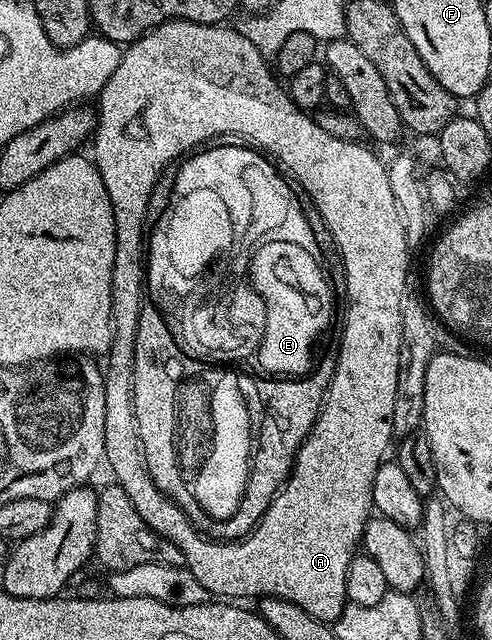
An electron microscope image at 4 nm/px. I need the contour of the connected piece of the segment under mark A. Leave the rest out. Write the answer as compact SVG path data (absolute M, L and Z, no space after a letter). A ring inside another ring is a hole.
M166 20L163 24L158 24L156 28L145 33L140 40L134 40L131 44L122 49L119 57L117 70L113 70L113 78L105 82L105 86L99 91L97 97L97 123L93 133L95 140L95 153L93 159L97 170L101 174L101 182L105 182L105 190L109 190L109 198L113 206L113 222L115 223L115 253L113 254L113 286L111 287L111 348L105 353L105 371L103 374L103 385L105 386L105 457L106 467L111 467L114 483L129 494L129 502L133 502L133 507L137 509L137 514L141 514L141 522L149 526L161 538L173 542L177 550L181 550L185 567L192 572L194 578L201 582L201 586L212 597L215 598L239 598L235 596L255 596L262 598L265 596L276 596L285 602L293 602L293 606L301 606L305 614L324 622L333 622L347 607L347 591L345 590L345 574L349 574L349 562L357 554L357 545L362 541L363 531L368 520L373 515L373 478L377 474L379 465L384 463L388 455L387 447L393 444L391 430L391 419L393 418L393 400L396 397L397 374L398 374L398 350L401 345L402 330L402 302L404 293L408 291L407 285L407 255L409 249L405 238L404 227L401 224L400 216L397 215L393 189L389 184L388 165L378 160L369 149L366 143L353 140L342 140L339 136L329 134L317 126L314 115L308 114L304 109L299 108L292 102L287 94L286 87L277 79L268 57L263 56L249 38L243 36L242 31L227 28L223 24L198 24L188 20ZM225 134L237 134L244 136L254 142L257 147L269 153L277 162L281 162L284 168L289 170L289 174L296 180L305 191L307 197L315 203L315 209L321 214L323 225L327 227L327 233L331 235L331 242L334 251L341 259L343 270L343 283L345 285L345 315L343 318L343 329L339 338L337 355L335 358L335 372L331 375L331 384L327 388L327 394L322 406L319 408L319 416L315 424L311 427L311 433L305 438L305 442L300 446L299 453L295 455L295 464L291 468L291 477L285 481L279 493L273 498L269 510L259 519L259 525L244 536L242 540L208 540L198 529L187 519L182 509L174 503L161 489L155 484L153 478L147 472L146 458L143 456L142 444L138 438L138 427L134 418L134 402L131 396L131 376L134 366L134 342L137 334L140 309L145 304L145 229L147 226L147 207L149 198L159 181L159 175L184 152L190 152L201 142L205 142L214 136L224 136Z

